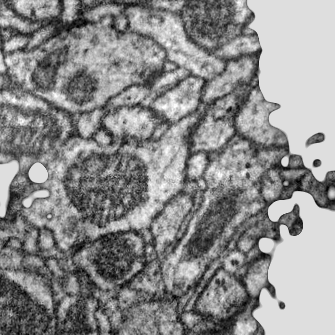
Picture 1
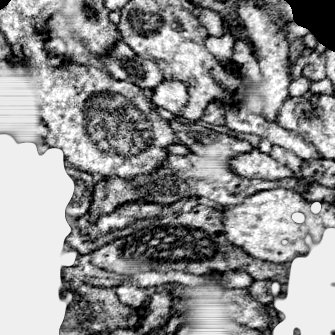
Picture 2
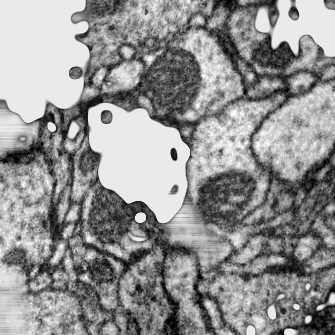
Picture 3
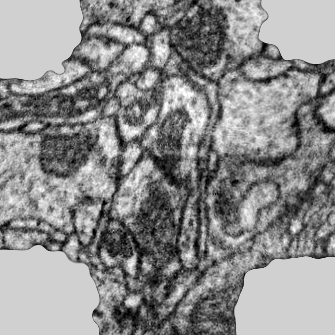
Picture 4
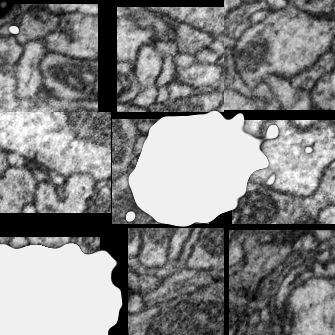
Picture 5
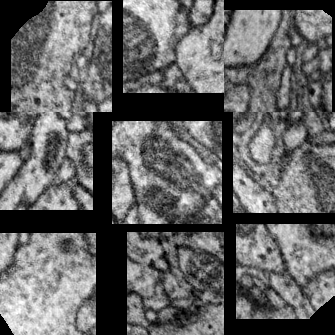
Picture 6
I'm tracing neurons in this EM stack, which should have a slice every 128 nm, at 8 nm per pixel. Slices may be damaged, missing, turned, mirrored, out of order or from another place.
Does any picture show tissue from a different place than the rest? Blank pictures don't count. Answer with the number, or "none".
none

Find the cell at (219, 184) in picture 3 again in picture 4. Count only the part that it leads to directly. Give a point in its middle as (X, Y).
(257, 129)

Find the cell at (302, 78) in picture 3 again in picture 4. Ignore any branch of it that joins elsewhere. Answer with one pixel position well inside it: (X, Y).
(330, 81)

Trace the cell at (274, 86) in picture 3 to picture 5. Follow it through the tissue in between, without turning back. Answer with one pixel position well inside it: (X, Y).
(295, 103)

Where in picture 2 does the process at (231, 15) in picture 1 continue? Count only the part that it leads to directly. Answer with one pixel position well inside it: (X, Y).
(334, 131)

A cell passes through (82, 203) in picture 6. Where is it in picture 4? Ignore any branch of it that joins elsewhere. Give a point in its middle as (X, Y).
(86, 215)

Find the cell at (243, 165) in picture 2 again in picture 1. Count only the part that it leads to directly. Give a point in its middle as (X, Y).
(238, 72)

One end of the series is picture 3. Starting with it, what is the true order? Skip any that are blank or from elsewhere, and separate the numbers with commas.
3, 6, 4, 5, 2, 1

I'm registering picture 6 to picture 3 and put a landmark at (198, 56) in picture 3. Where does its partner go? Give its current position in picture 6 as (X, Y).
(134, 17)

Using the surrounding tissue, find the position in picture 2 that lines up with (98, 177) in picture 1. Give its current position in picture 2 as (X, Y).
(120, 125)

